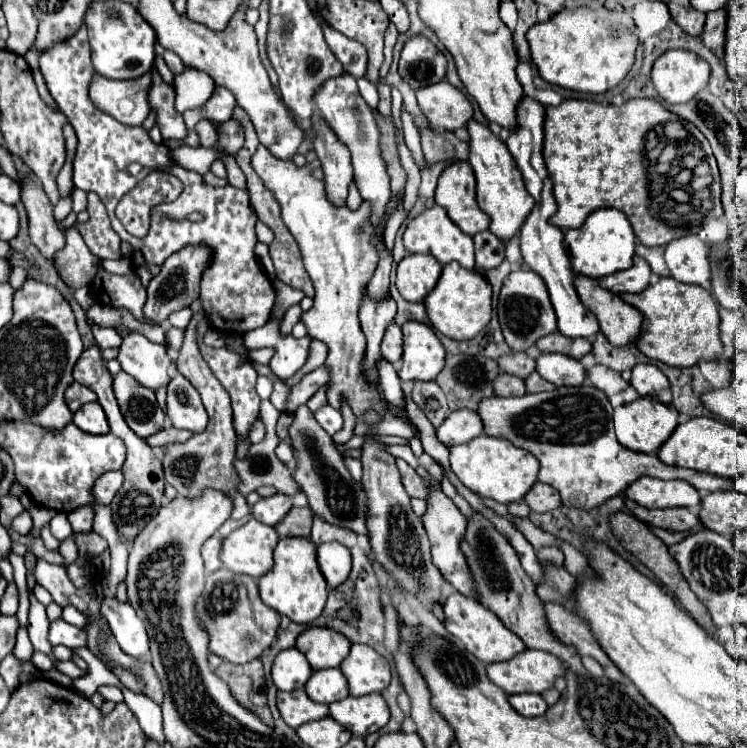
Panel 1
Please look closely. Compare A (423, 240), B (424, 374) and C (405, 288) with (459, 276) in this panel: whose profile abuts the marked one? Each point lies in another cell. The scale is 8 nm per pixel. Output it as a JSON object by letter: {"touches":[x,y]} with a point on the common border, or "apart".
{"A":{"touches":[460,264]},"B":{"touches":[434,329]},"C":{"touches":[435,284]}}

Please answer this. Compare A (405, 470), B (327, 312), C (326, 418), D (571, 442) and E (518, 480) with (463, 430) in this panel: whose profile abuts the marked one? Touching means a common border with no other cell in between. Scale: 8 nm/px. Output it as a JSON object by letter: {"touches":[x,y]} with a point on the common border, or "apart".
{"A":"apart","B":"apart","C":"apart","D":{"touches":[481,420]},"E":{"touches":[466,441]}}

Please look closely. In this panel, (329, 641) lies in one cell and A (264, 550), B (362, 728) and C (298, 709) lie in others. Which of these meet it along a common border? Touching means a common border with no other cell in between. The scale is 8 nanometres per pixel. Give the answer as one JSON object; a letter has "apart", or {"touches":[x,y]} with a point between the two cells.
{"A":"apart","B":"apart","C":"apart"}

